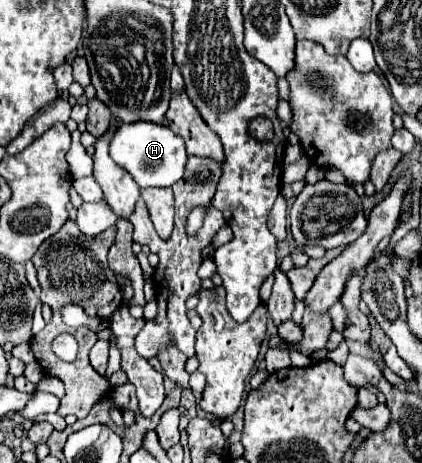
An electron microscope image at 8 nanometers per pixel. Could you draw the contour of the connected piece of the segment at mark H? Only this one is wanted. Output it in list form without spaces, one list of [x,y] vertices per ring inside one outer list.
[[[133,122],[133,124],[119,124],[111,148],[109,148],[111,158],[125,168],[139,188],[149,188],[149,186],[173,186],[175,182],[181,180],[185,172],[185,144],[181,136],[175,136],[171,128],[165,124],[155,124],[155,122]]]

